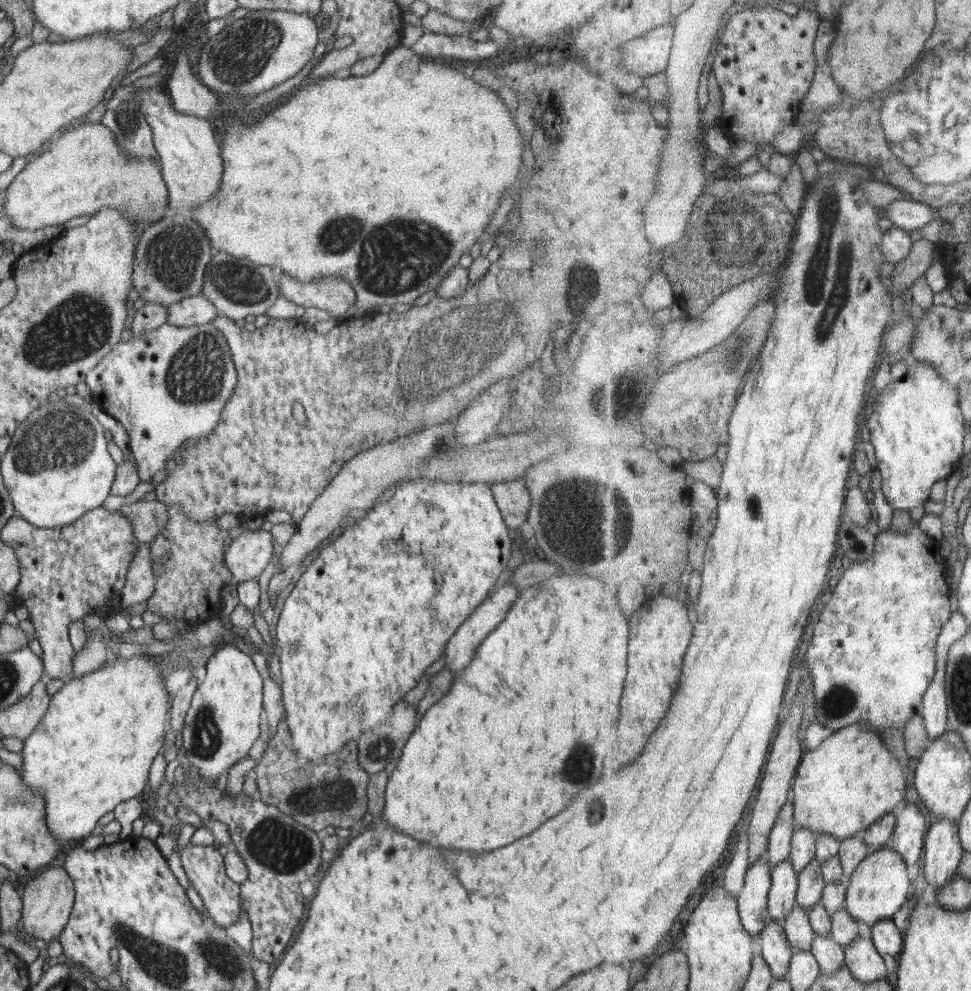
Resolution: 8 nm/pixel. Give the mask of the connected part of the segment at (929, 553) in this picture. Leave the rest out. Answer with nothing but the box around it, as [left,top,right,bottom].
[806,520,955,734]

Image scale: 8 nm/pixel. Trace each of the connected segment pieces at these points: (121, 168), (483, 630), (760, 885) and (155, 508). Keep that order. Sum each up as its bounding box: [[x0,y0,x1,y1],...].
[[2,123,169,230],[443,584,520,670],[739,857,775,938],[118,499,169,545]]

